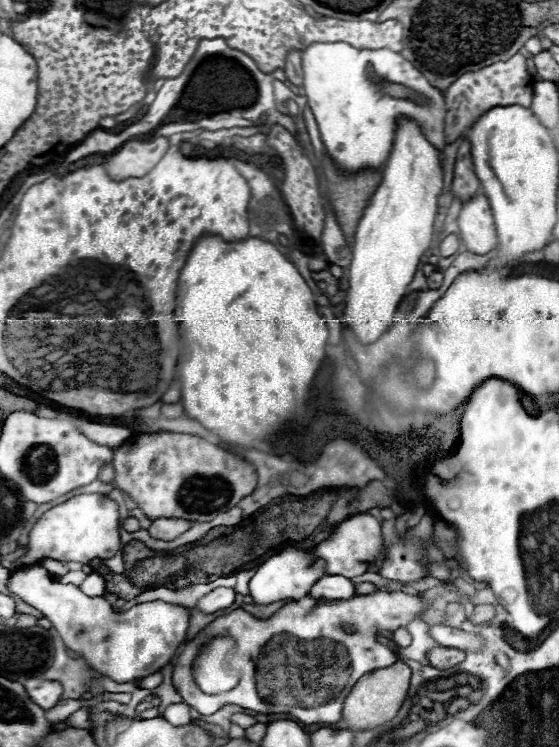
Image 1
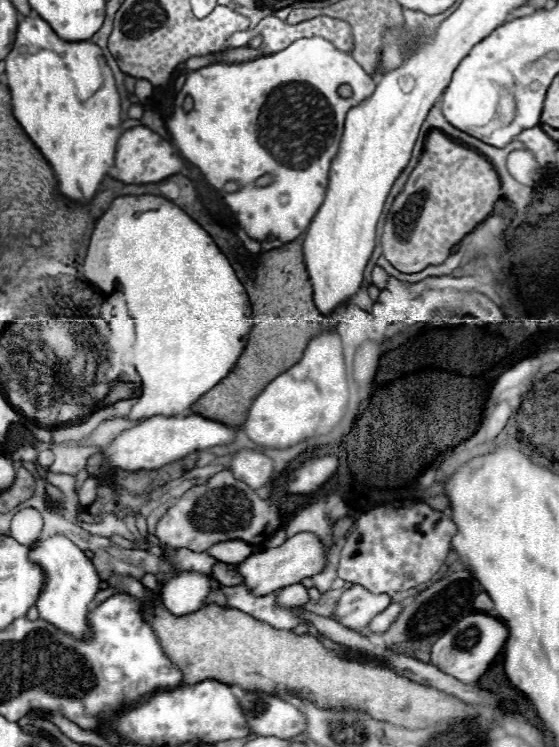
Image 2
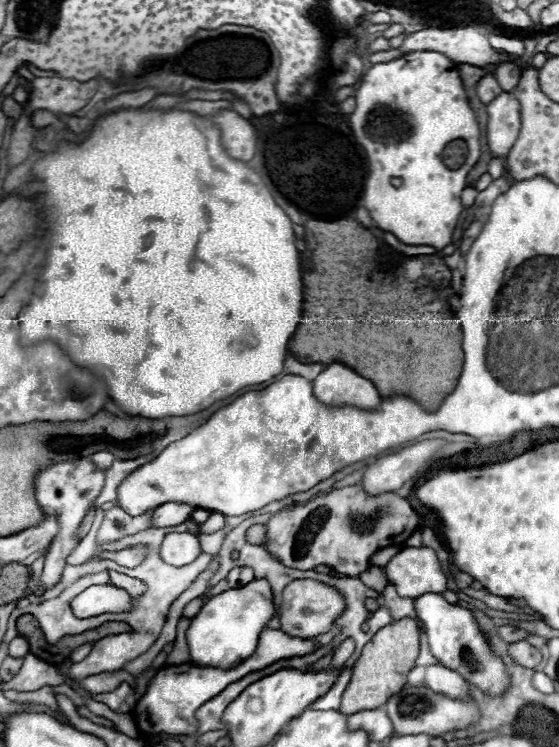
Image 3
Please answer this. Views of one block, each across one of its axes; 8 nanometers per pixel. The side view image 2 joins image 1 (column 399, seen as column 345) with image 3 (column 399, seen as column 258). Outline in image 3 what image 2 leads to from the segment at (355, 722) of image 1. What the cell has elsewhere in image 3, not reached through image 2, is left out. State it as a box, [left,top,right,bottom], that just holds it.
[340,618,420,716]

